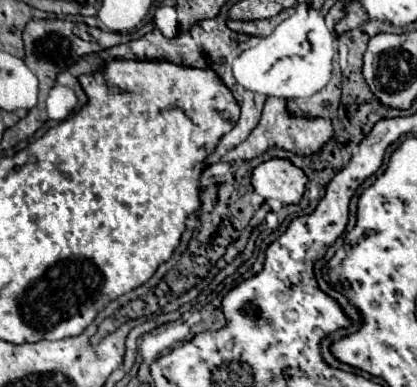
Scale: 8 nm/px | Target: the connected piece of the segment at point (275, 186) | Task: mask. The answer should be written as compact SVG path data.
M269 159L259 165L259 195L265 201L277 199L283 205L297 205L303 197L305 183L307 183L305 173L301 169L297 169L293 163L289 163L287 159Z

